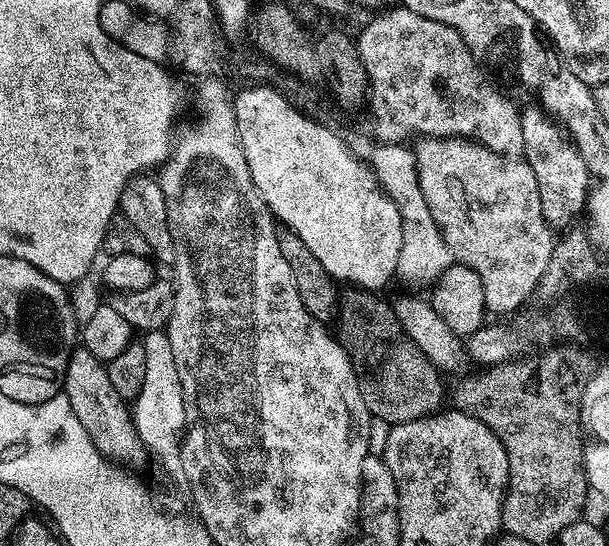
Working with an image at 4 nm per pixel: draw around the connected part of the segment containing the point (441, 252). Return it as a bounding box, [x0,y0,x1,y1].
[368,143,452,286]

